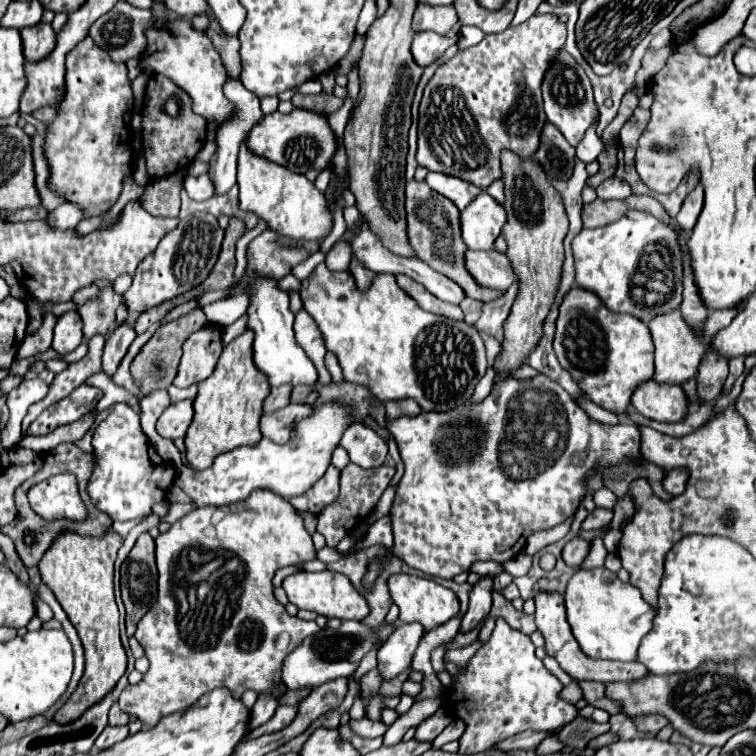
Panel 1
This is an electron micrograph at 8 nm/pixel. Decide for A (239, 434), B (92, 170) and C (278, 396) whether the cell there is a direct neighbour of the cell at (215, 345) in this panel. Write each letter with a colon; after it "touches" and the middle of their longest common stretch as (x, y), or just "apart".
A: touches (214, 367)
B: apart
C: apart

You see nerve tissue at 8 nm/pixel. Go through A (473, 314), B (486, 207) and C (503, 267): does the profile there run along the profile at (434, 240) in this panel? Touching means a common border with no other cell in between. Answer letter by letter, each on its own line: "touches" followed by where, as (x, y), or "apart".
A: touches (475, 299)
B: touches (461, 232)
C: touches (474, 277)

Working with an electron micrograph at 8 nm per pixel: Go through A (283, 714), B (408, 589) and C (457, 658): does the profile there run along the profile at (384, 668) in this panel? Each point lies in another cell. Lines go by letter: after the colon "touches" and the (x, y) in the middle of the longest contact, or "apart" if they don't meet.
A: apart
B: touches (413, 622)
C: apart

